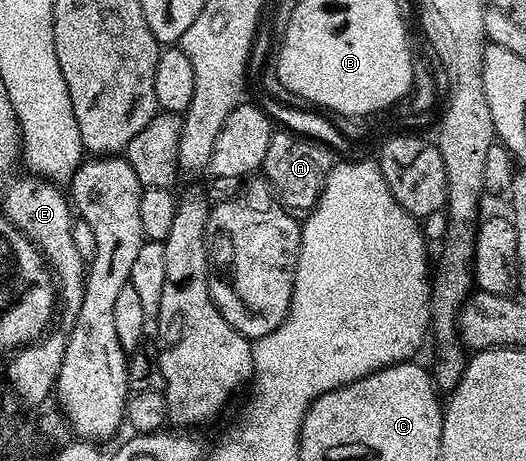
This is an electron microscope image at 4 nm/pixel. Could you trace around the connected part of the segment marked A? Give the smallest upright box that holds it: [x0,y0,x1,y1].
[261,131,335,210]

